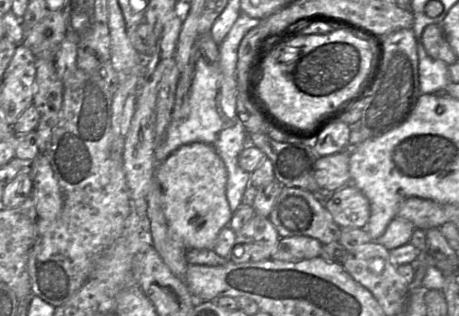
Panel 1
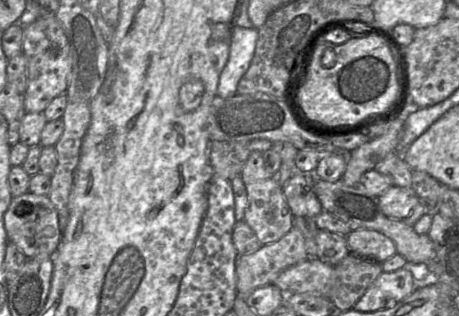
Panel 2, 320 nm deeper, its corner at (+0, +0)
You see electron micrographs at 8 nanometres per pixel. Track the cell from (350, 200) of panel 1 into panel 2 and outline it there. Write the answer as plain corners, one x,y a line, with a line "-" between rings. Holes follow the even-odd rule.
391,186
378,196
382,212
389,218
404,219
421,201
412,188

